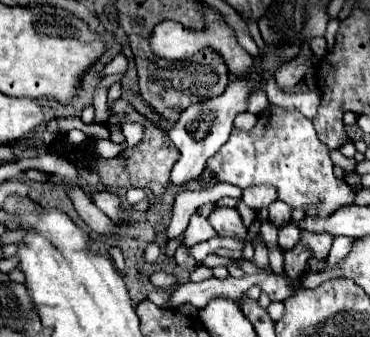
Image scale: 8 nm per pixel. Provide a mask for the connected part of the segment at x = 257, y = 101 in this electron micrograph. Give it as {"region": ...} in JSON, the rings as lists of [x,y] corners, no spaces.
{"region":[[[256,91],[256,93],[252,93],[252,99],[248,101],[248,111],[254,113],[254,115],[258,115],[260,111],[266,109],[266,105],[268,105],[268,97],[266,97],[266,93]]]}

